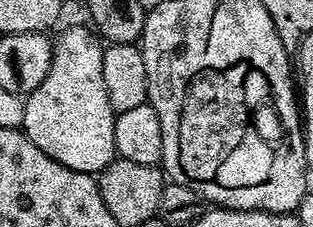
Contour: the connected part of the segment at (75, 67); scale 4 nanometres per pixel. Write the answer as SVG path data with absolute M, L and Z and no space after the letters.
M68 29L55 38L50 71L24 101L22 131L50 159L74 171L99 175L118 157L114 143L116 114L106 95L106 79L102 79L104 49L88 29Z

